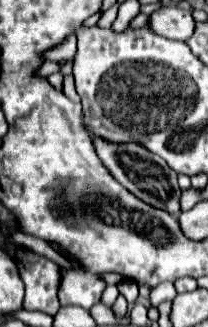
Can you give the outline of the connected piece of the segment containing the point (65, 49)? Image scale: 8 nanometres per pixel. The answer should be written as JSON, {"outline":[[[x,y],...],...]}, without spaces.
{"outline":[[[69,36],[63,44],[55,46],[53,50],[49,50],[45,54],[47,60],[71,60],[75,56],[75,46],[77,46],[77,38],[75,36]]]}

